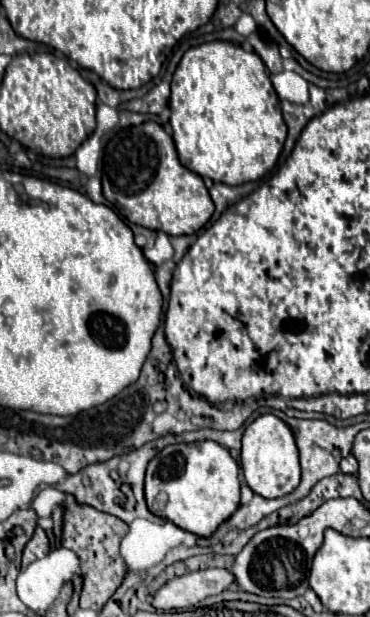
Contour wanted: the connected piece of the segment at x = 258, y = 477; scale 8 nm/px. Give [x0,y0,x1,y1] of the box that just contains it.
[240,413,300,499]

